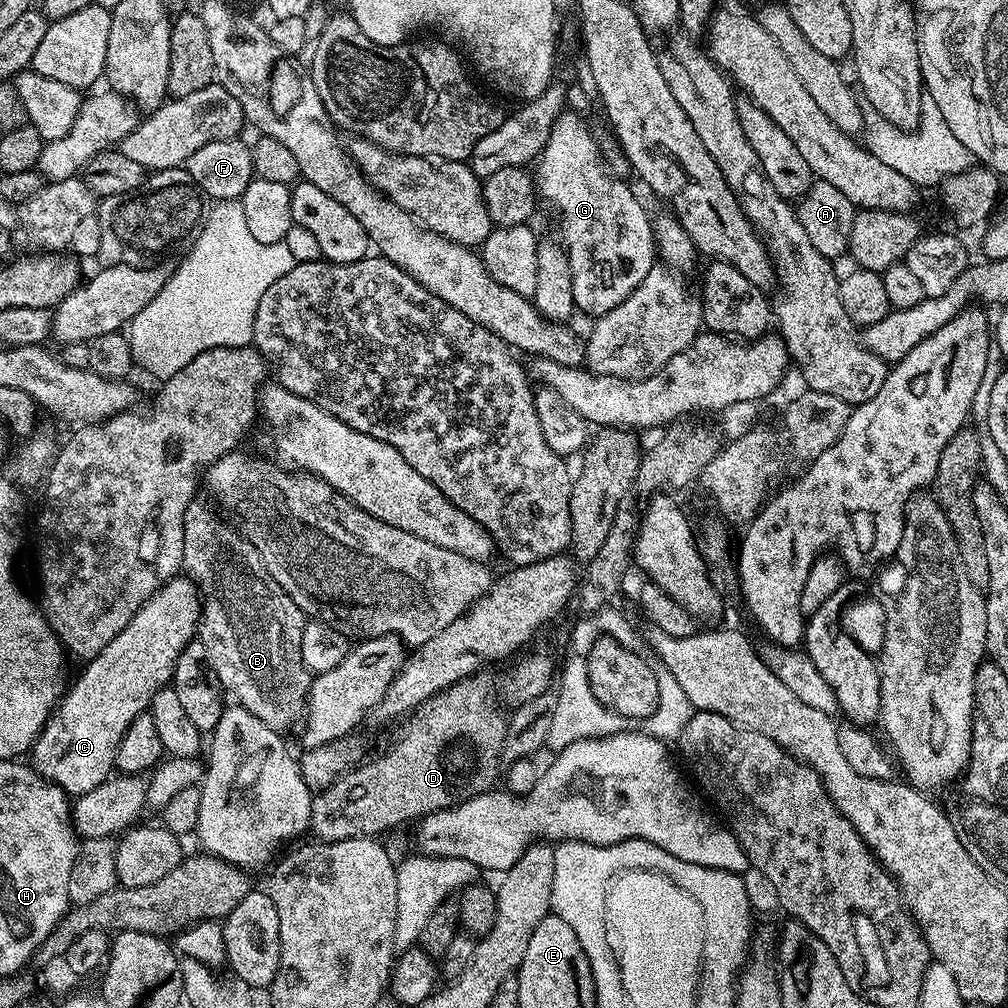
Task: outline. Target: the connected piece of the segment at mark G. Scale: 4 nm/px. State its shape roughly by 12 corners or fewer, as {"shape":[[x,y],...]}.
{"shape":[[587,122],[534,161],[576,308],[605,316],[657,263],[653,221]]}

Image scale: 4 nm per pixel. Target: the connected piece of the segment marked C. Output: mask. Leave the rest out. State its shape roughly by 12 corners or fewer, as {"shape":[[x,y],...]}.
{"shape":[[177,574],[87,661],[30,749],[75,798],[169,687],[202,597]]}

